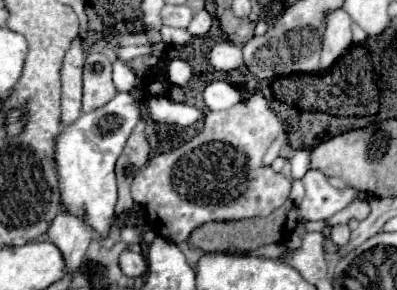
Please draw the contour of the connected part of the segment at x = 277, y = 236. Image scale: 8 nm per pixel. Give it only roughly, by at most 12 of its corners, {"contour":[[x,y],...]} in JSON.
{"contour":[[292,202],[266,218],[208,222],[190,246],[256,250],[286,242],[298,224]]}

